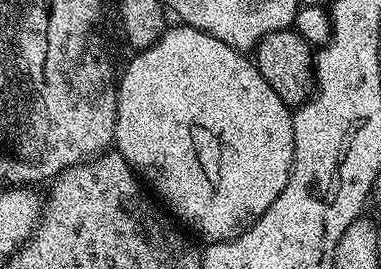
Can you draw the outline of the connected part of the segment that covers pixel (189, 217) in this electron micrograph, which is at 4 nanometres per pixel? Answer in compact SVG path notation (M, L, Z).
M183 23L177 24L177 26L177 29L165 28L158 43L154 43L149 49L139 50L133 56L136 58L119 74L114 145L118 152L128 160L128 164L132 166L133 170L149 186L152 184L156 188L155 196L163 202L167 212L181 226L189 225L198 236L205 237L205 242L208 243L232 241L236 237L242 236L266 212L270 203L274 203L274 199L278 199L278 195L282 195L282 187L286 187L288 173L292 170L292 152L294 151L292 113L289 106L285 105L282 99L278 99L278 95L274 95L274 87L270 87L270 83L266 83L266 79L262 79L262 75L256 69L256 62L251 56L222 43L222 39L214 39L214 35L203 33L200 29Z

